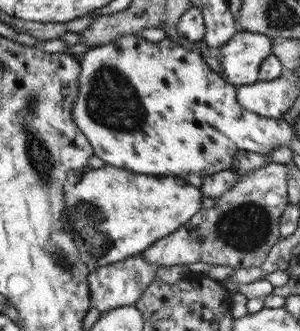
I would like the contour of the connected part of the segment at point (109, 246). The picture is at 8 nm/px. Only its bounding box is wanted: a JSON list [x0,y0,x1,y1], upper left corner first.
[59,166,207,269]

